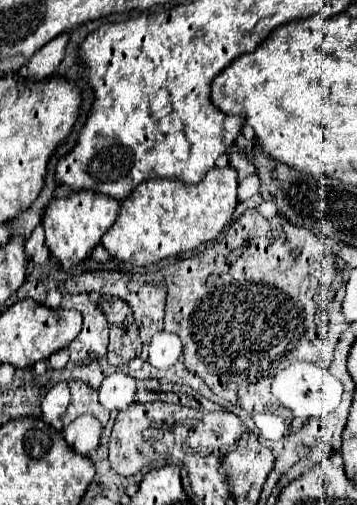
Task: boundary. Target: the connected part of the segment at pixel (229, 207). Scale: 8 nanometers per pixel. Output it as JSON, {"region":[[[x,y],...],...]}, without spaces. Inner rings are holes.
{"region":[[[230,165],[210,169],[196,185],[164,177],[148,179],[120,201],[118,219],[102,237],[102,245],[112,257],[132,265],[150,265],[184,251],[192,251],[198,245],[216,239],[224,225],[228,225],[238,205],[236,187],[236,171]]]}

